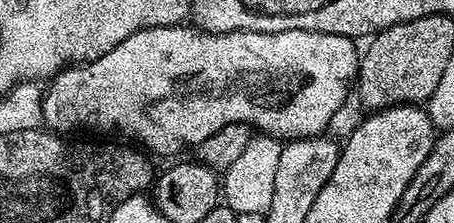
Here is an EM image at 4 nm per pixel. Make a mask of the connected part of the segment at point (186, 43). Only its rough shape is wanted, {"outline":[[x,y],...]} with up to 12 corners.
{"outline":[[147,27],[43,88],[43,122],[153,156],[246,123],[319,136],[341,35]]}

